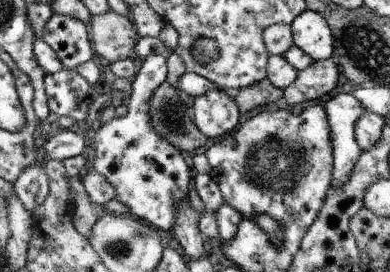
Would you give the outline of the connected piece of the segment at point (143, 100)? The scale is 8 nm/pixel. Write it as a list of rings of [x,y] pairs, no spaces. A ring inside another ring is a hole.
[[[152,54],[139,60],[125,117],[115,117],[94,127],[89,141],[94,148],[93,171],[102,174],[116,192],[115,200],[126,204],[135,218],[158,226],[172,234],[177,221],[178,206],[188,199],[188,187],[193,172],[181,152],[160,135],[154,134],[149,101],[154,90],[169,80],[165,55]]]

